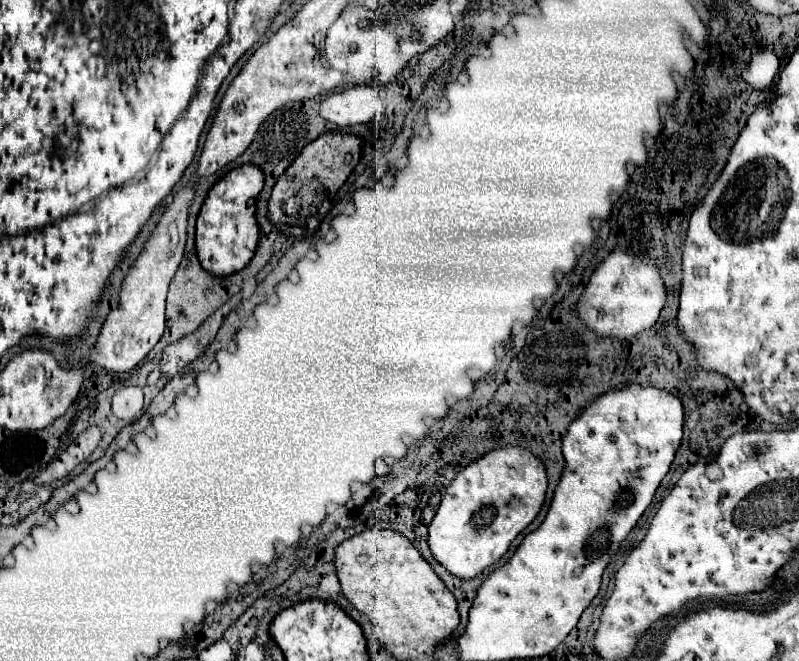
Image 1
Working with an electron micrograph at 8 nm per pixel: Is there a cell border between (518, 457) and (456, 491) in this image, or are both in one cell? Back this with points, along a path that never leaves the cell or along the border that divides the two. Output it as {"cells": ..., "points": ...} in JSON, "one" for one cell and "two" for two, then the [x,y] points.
{"cells":"one","points":[[499,460],[484,491],[468,501]]}

